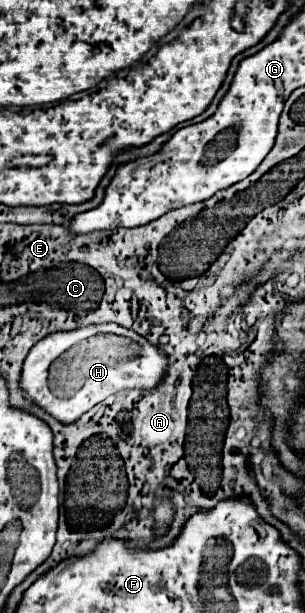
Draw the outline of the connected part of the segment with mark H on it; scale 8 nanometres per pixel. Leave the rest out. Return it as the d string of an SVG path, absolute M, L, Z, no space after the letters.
M104 323L104 325L90 325L80 327L76 331L60 331L44 337L38 341L22 367L20 375L20 389L24 393L24 399L32 401L46 413L50 413L60 423L76 423L90 407L104 401L108 395L124 391L124 389L154 389L160 383L160 377L166 371L166 357L150 345L142 335L134 333L132 329L124 329L116 323Z

